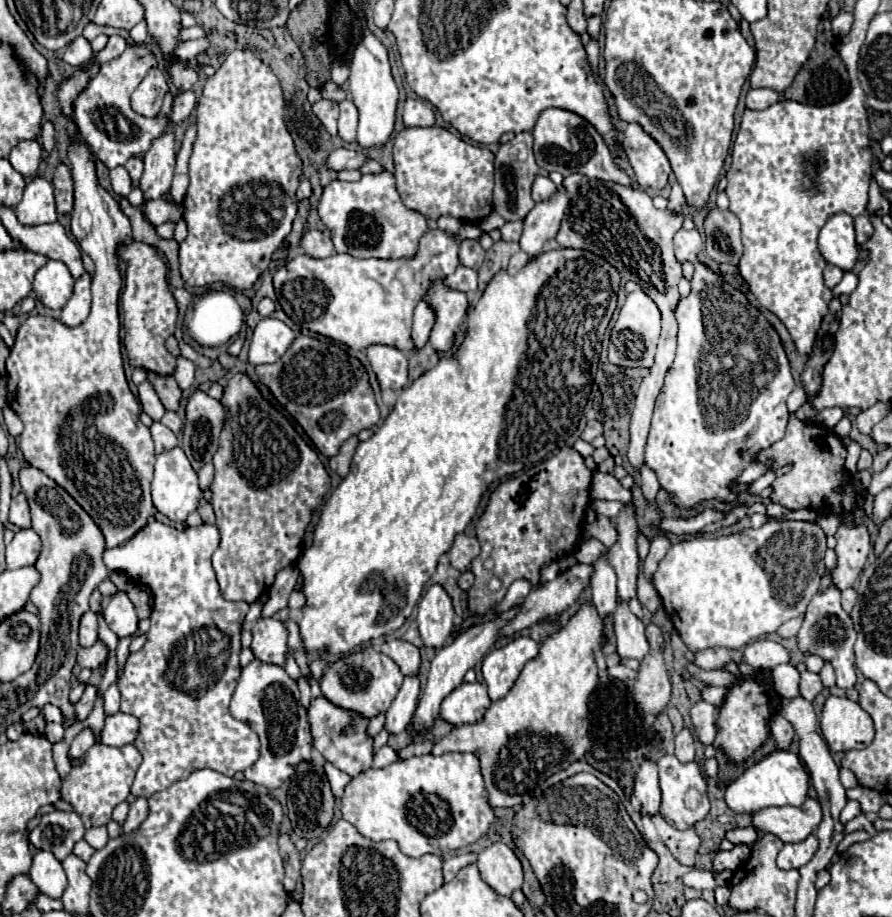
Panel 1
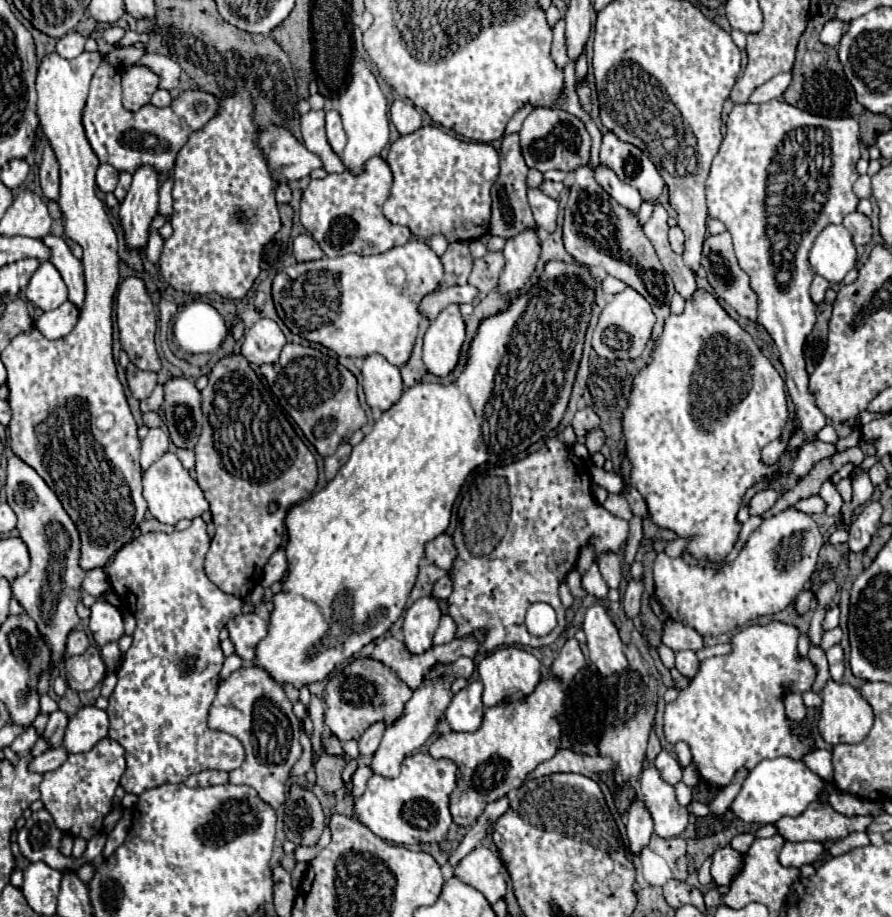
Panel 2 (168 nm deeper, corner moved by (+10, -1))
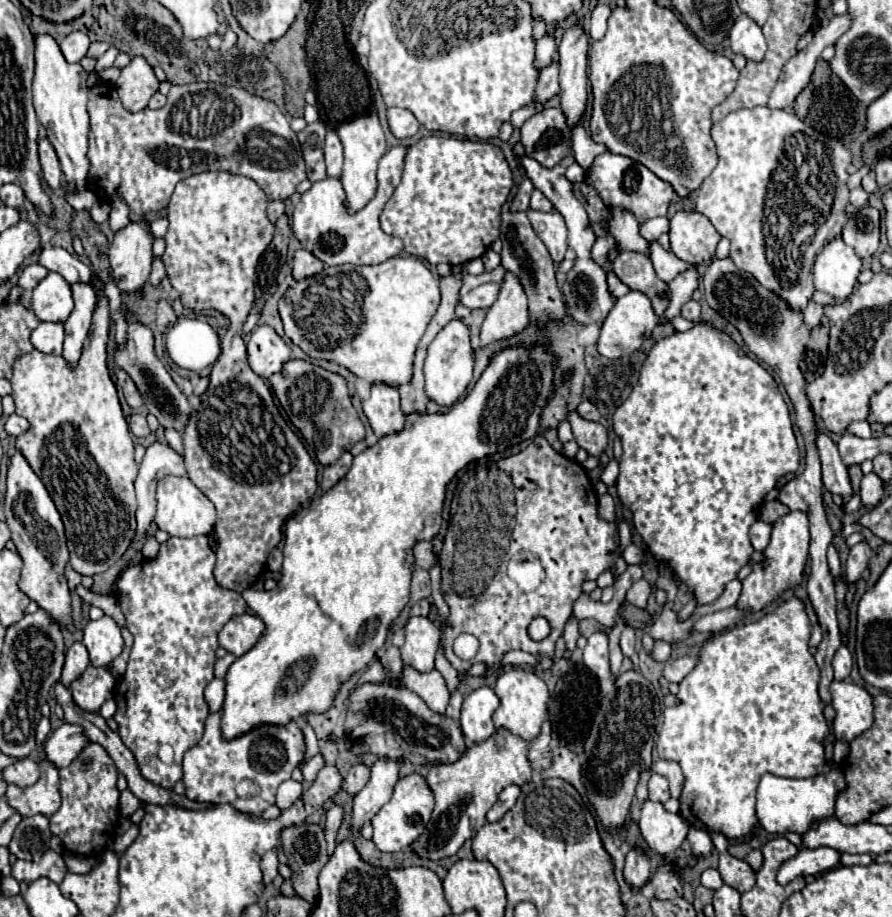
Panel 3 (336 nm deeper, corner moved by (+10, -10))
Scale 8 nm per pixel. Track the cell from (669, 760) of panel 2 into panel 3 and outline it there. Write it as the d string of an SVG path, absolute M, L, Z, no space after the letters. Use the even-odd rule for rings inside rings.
M653 774L649 780L649 800L657 800L661 804L665 804L669 800L669 786L667 780L663 776Z

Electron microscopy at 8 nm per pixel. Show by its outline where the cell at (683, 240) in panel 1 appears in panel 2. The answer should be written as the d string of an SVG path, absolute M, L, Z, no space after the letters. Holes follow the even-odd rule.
M679 227L669 229L669 243L675 253L683 253L683 231Z

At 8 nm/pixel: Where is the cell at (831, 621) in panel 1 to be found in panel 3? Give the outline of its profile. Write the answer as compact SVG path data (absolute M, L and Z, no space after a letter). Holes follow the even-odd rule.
M841 646L835 656L833 656L833 670L835 670L835 680L845 680L849 678L849 672L851 672L851 654L847 650L847 646Z

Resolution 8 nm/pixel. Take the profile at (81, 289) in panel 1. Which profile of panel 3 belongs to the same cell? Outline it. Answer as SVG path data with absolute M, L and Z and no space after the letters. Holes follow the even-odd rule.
M41 322L33 332L31 332L31 344L35 350L45 352L45 354L61 354L63 350L63 324L55 322Z

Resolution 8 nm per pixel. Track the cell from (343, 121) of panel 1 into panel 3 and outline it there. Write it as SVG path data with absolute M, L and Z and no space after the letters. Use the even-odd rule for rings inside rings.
M327 132L325 138L325 166L327 166L327 176L329 178L339 178L341 176L341 166L343 166L343 146L337 136L337 132Z

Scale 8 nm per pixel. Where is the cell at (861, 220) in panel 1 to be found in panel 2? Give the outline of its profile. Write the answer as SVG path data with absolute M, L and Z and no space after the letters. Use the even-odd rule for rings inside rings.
M859 211L849 213L843 219L843 225L846 229L849 229L855 245L865 245L865 243L871 241L871 221L863 213L859 213Z

